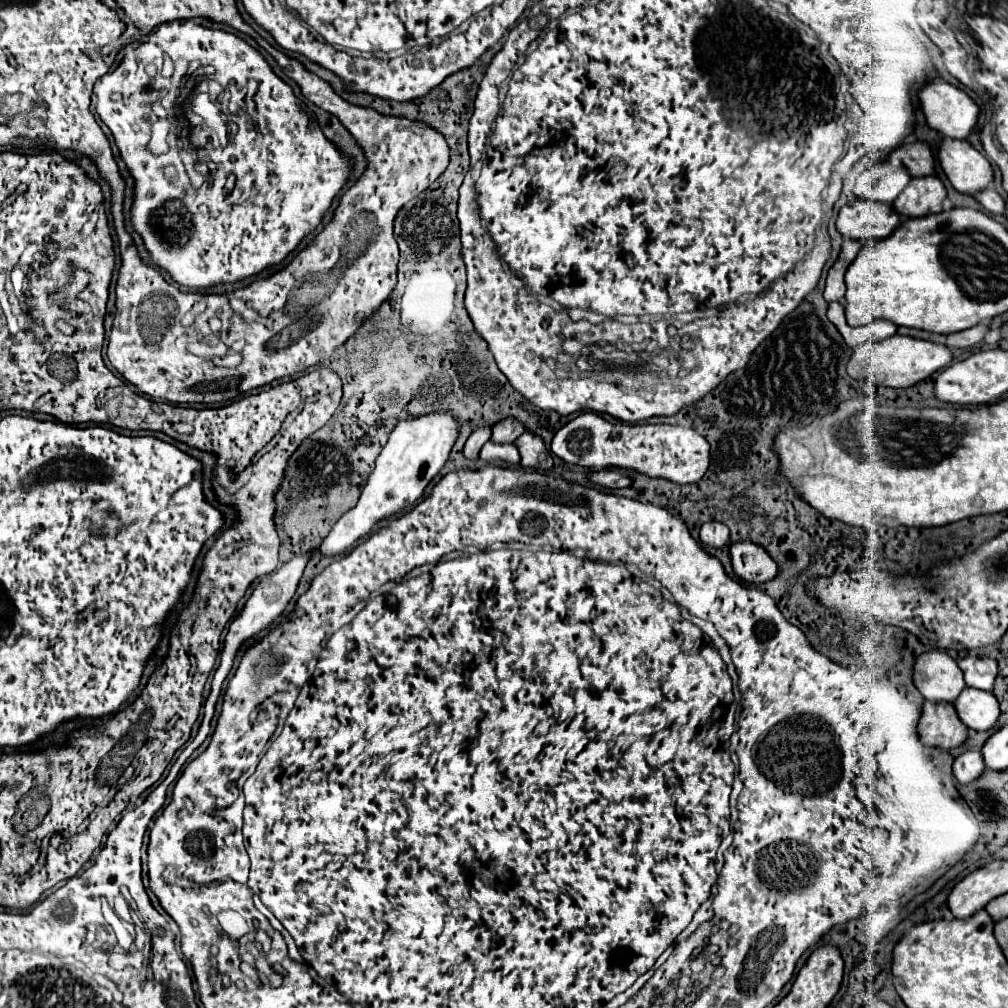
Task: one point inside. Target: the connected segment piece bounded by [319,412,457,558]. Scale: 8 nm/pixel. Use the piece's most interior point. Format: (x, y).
(418, 448)

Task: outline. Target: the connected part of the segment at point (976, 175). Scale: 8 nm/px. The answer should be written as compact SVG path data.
M945 138L939 148L939 162L953 188L961 194L975 196L995 180L989 160L965 140Z

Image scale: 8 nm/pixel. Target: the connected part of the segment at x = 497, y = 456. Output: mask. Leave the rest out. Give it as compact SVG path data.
M487 442L481 448L479 458L485 460L485 462L505 460L505 464L511 464L511 466L517 466L519 464L519 452L517 452L515 444L493 444L493 442Z

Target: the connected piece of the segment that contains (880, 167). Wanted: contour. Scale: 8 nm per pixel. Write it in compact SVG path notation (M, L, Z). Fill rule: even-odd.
M889 160L875 164L857 178L857 184L853 192L859 198L871 200L871 202L885 202L891 204L901 190L909 184L911 176L903 166L893 166Z

